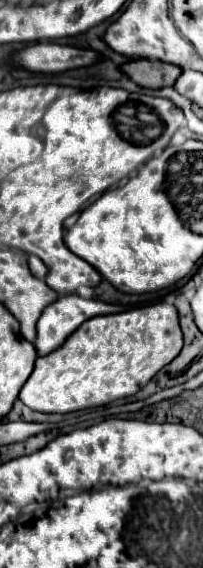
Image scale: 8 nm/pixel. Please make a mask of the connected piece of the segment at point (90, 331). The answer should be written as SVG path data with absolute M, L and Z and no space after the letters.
M154 303L148 307L130 309L116 315L100 315L84 321L58 349L46 357L38 357L32 375L24 383L18 399L34 411L42 413L70 413L88 407L100 407L116 399L124 399L140 391L164 365L168 365L182 349L182 331L178 325L178 311L172 303Z

